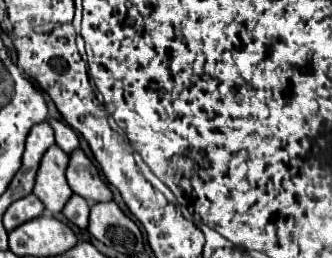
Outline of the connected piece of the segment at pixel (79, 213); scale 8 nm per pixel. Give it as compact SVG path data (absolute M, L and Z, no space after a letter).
M72 195L68 201L68 207L64 207L64 217L78 225L80 229L88 227L88 217L90 217L90 203L82 199L80 195Z

